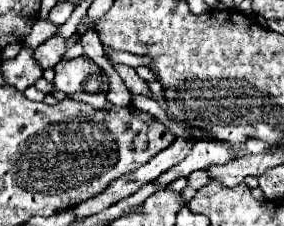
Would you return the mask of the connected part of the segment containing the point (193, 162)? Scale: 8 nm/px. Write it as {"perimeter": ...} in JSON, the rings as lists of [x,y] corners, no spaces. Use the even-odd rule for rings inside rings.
{"perimeter":[[[201,138],[201,140],[195,142],[193,150],[189,152],[189,156],[183,162],[179,162],[171,170],[163,172],[157,180],[153,180],[153,184],[167,186],[169,182],[173,182],[177,178],[183,178],[183,176],[189,176],[195,170],[205,170],[211,164],[227,164],[233,156],[235,154],[231,150],[227,150],[223,144],[219,144],[215,140]]]}

